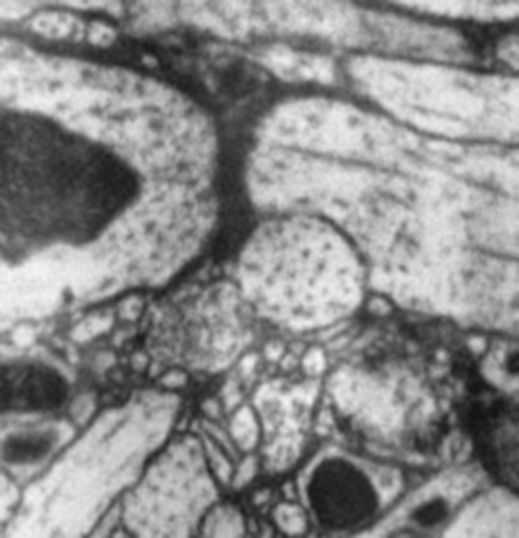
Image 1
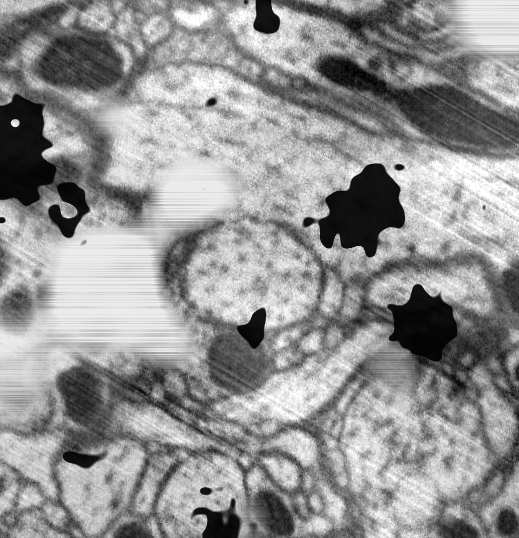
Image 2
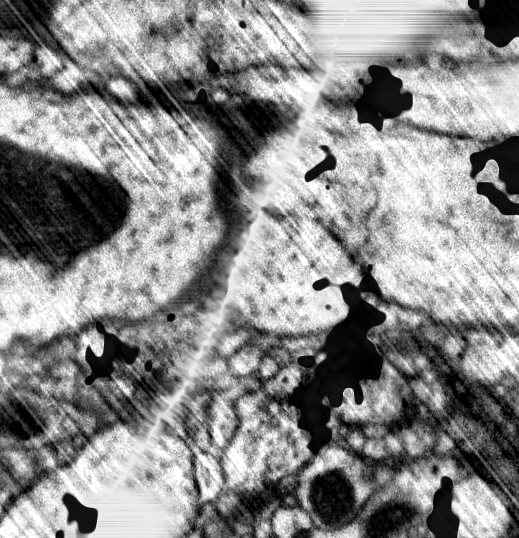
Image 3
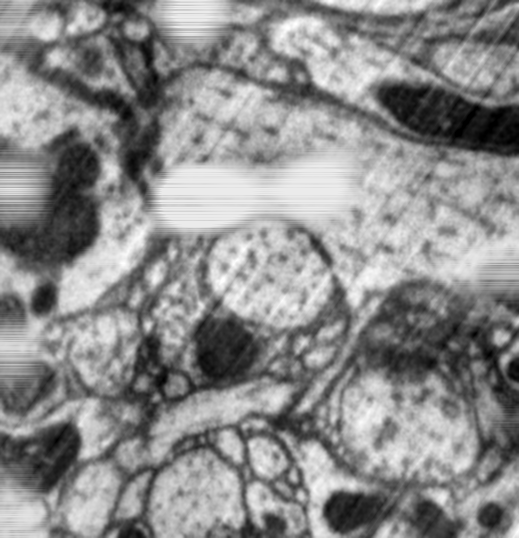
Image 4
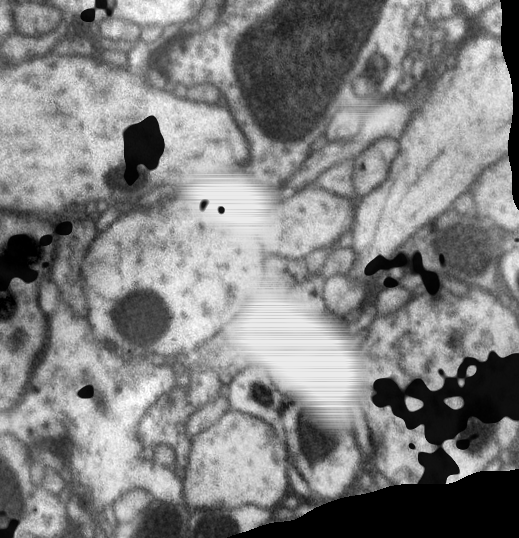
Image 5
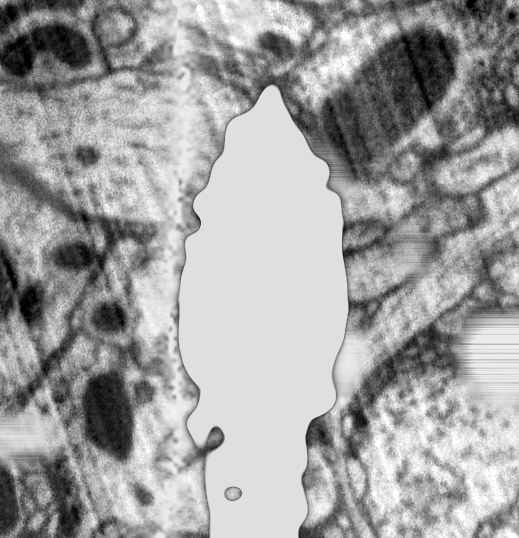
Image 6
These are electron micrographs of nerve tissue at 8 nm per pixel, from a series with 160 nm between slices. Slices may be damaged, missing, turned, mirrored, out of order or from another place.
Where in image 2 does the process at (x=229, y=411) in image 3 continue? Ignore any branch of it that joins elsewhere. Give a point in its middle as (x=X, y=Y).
(x=286, y=472)

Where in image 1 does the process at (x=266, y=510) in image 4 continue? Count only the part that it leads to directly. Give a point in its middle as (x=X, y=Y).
(x=289, y=518)

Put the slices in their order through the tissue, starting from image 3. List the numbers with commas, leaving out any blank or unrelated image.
3, 1, 4, 2, 6, 5

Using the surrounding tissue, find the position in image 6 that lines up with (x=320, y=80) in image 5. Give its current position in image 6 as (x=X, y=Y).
(x=394, y=132)

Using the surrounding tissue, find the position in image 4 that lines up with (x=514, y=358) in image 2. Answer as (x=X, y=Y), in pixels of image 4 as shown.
(x=514, y=358)

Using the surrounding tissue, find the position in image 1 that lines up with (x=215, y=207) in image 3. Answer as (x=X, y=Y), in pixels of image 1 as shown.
(x=244, y=184)

